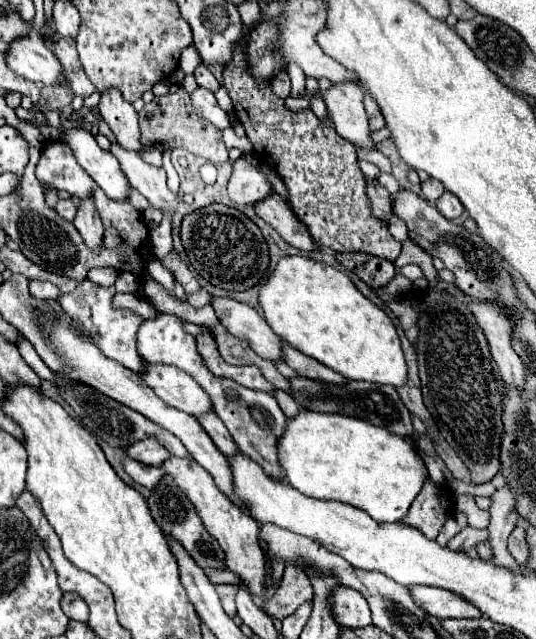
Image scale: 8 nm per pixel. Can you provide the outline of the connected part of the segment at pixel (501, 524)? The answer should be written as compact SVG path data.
M504 486L492 494L492 506L490 506L490 544L494 548L494 558L498 566L508 566L510 570L520 572L520 566L512 562L512 556L506 550L506 538L518 524L518 512L516 512L516 498L510 490L510 486Z

